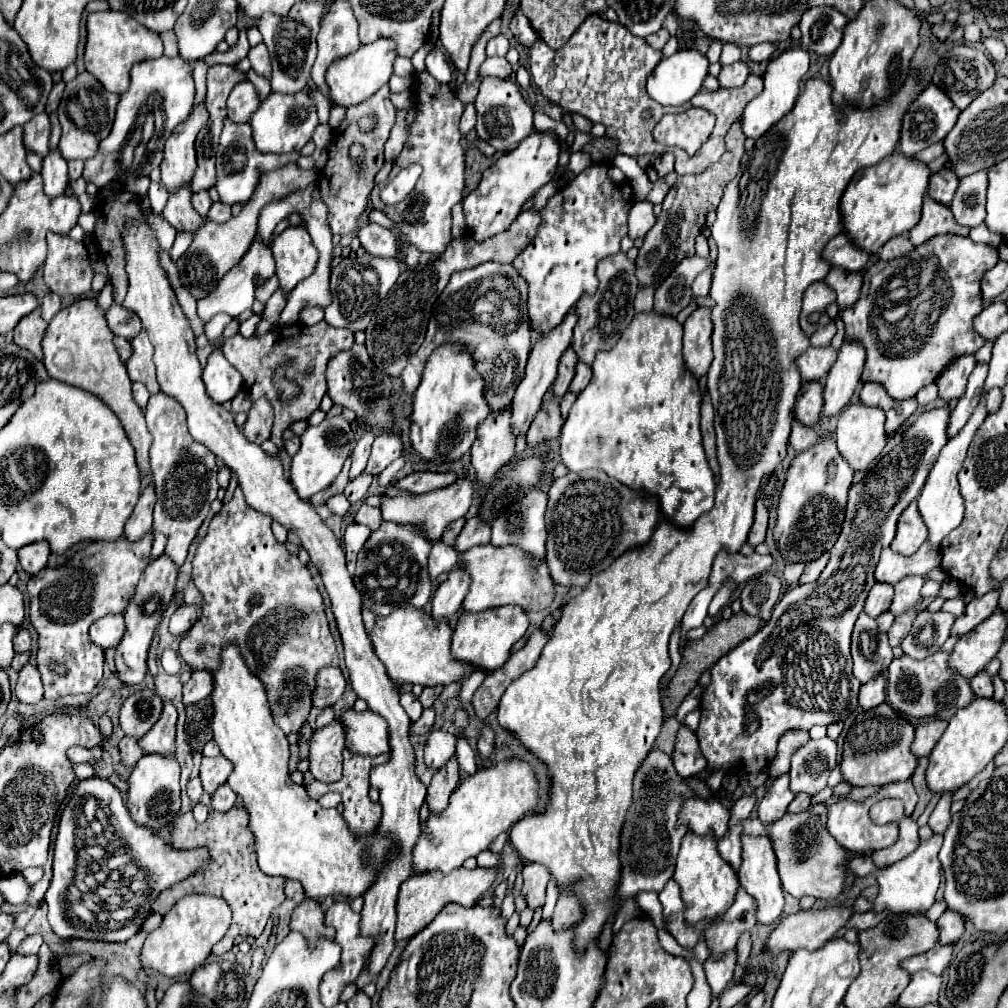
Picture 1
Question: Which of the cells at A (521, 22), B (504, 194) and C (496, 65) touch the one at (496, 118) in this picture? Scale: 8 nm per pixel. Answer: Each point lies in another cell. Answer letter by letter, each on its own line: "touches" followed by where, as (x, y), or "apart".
A: apart
B: touches (520, 143)
C: touches (497, 77)

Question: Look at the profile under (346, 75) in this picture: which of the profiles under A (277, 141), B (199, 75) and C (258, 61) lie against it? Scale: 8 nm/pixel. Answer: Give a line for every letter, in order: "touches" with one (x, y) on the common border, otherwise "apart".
A: apart
B: apart
C: apart

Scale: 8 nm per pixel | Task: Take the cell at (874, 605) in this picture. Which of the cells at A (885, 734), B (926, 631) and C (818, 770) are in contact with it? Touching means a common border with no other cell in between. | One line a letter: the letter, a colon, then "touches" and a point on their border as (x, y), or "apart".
A: apart
B: apart
C: apart

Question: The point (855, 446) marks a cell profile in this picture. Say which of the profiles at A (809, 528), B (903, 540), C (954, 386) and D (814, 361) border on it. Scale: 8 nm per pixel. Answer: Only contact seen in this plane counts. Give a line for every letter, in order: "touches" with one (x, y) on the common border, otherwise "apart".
A: touches (841, 454)
B: apart
C: apart
D: apart

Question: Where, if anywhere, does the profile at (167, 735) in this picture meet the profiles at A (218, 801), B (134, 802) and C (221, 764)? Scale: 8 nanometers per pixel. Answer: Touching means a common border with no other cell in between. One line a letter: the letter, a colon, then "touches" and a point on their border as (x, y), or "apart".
A: apart
B: touches (158, 754)
C: apart

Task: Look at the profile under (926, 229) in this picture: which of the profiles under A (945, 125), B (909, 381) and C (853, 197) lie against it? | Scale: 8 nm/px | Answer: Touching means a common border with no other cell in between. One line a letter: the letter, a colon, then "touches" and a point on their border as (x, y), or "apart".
A: apart
B: touches (942, 234)
C: touches (920, 215)

